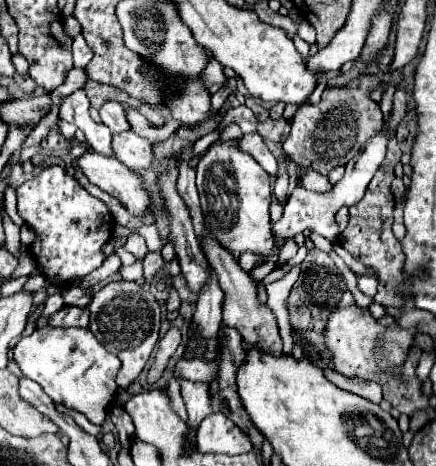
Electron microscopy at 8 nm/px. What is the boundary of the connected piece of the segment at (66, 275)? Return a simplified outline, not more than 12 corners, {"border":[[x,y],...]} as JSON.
{"border":[[65,168],[17,188],[35,266],[63,286],[103,264],[115,222]]}

